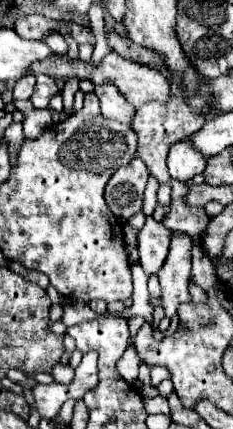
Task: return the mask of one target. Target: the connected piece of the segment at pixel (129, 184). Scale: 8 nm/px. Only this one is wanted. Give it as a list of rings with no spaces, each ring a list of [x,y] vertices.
[[[140,159],[118,169],[106,185],[106,203],[118,221],[126,223],[142,207],[142,195],[148,181],[148,169]]]

